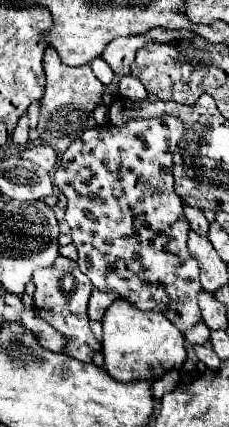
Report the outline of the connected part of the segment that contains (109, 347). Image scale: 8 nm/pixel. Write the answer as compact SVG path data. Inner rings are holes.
M115 299L103 315L103 355L105 369L117 381L147 381L161 379L171 369L181 369L185 353L185 337L161 311L141 311L127 299Z

